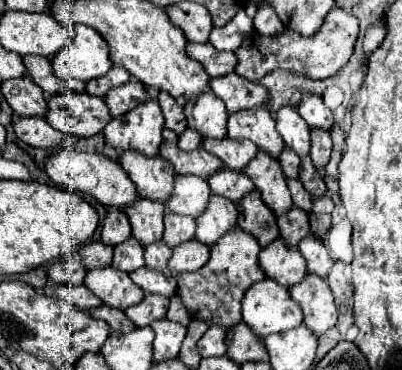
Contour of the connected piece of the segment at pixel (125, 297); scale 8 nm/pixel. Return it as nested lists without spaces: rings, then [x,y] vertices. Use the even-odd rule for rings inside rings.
[[[114,267],[90,269],[86,273],[84,285],[102,299],[104,305],[126,309],[144,299],[144,291],[128,277],[128,273],[118,271]]]

